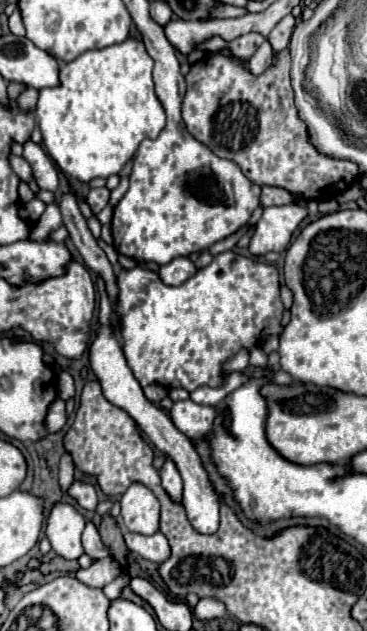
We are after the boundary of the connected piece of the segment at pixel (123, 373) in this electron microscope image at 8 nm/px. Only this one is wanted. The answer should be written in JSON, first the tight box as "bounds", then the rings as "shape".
{"bounds":[90,276,218,533],"shape":[[[100,276],[96,279],[97,289],[99,290],[99,327],[98,333],[96,333],[96,339],[92,341],[90,345],[90,367],[94,371],[94,375],[98,377],[100,385],[102,385],[102,393],[104,397],[118,405],[120,409],[124,409],[134,421],[136,425],[142,429],[142,433],[160,449],[164,451],[178,467],[182,479],[184,479],[184,493],[182,493],[182,505],[188,513],[188,519],[192,523],[192,527],[200,533],[216,533],[218,529],[218,493],[210,481],[210,473],[204,469],[202,465],[202,459],[200,455],[196,453],[194,445],[190,443],[190,439],[186,435],[182,435],[172,419],[168,417],[168,413],[160,407],[156,407],[154,403],[150,403],[144,393],[142,393],[142,387],[138,385],[132,369],[128,367],[126,363],[126,357],[124,357],[124,351],[118,343],[118,337],[116,337],[116,331],[114,331],[114,312],[112,304],[109,301],[108,295],[105,291],[105,282]]]}

